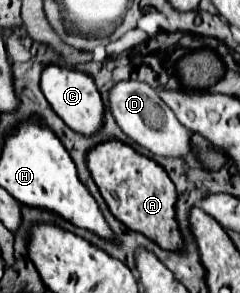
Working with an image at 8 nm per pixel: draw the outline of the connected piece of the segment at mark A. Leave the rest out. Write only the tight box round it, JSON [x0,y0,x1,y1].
[87,141,183,251]

